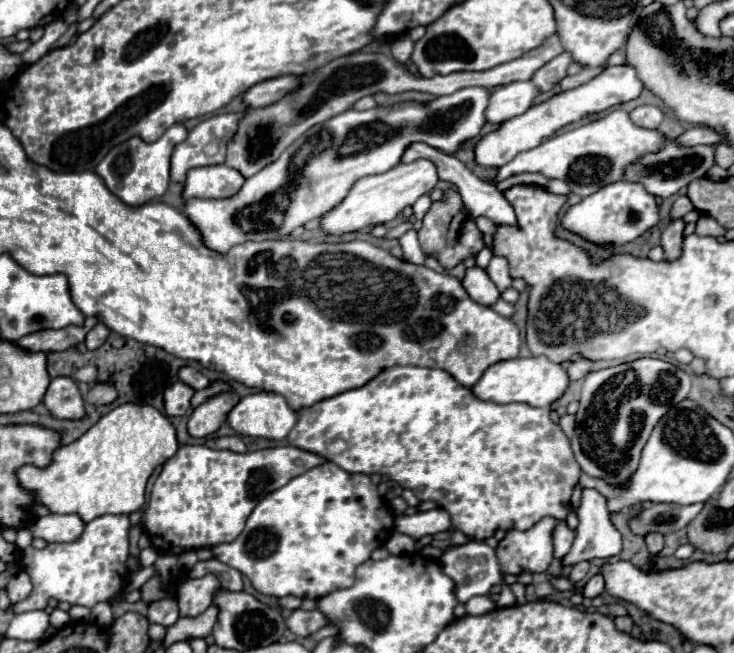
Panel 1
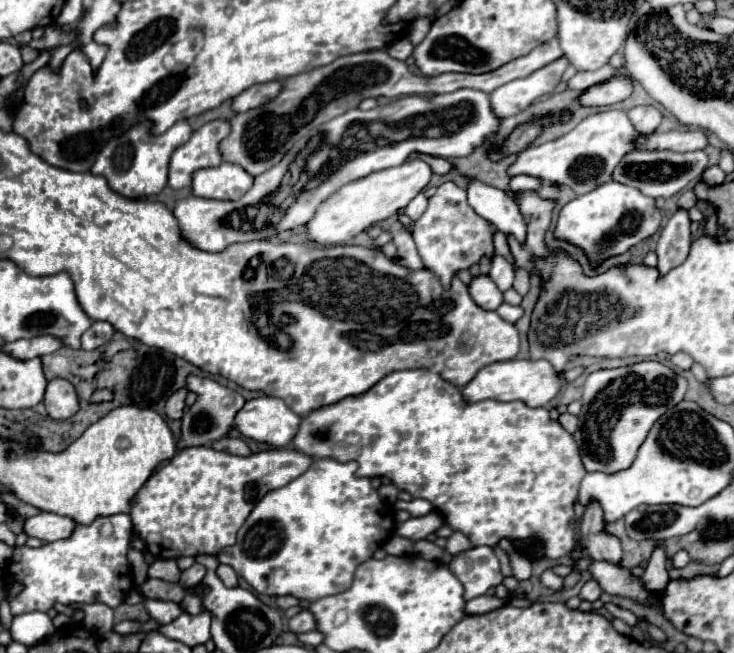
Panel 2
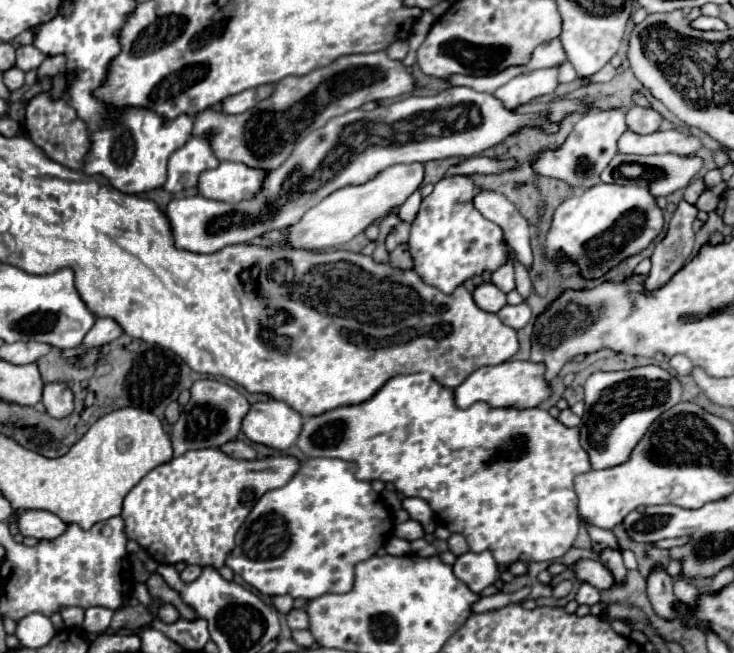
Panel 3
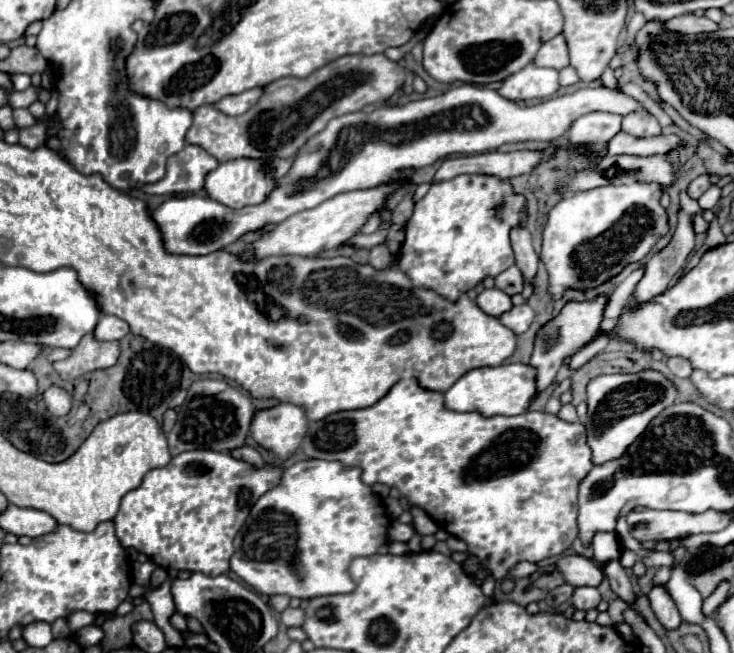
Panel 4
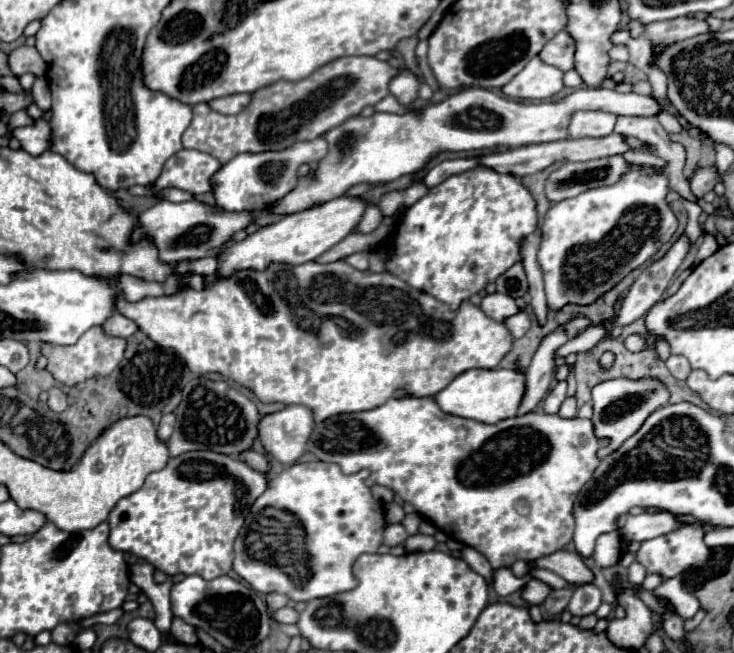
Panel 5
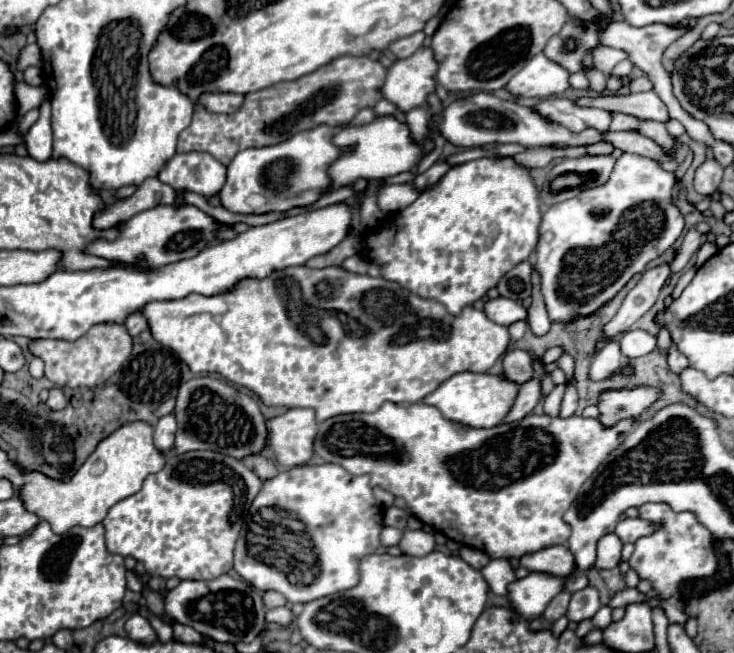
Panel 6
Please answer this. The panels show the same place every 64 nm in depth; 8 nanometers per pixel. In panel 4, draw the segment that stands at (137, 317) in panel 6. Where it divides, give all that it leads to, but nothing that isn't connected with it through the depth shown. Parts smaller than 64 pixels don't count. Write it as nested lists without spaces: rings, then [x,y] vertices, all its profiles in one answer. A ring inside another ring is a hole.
[[[104,314],[98,320],[92,334],[96,336],[96,340],[120,340],[122,336],[128,334],[128,324],[124,320],[120,320],[120,318],[116,318],[116,316]]]

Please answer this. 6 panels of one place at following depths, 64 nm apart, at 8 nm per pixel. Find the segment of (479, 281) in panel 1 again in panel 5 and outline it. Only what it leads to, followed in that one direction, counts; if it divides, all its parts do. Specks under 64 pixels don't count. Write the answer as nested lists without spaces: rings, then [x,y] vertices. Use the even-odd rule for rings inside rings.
[[[494,292],[494,294],[486,294],[482,298],[482,304],[480,308],[484,310],[484,314],[496,322],[502,322],[504,318],[512,316],[518,312],[518,306],[516,302],[512,300],[512,296],[504,296],[500,292]]]

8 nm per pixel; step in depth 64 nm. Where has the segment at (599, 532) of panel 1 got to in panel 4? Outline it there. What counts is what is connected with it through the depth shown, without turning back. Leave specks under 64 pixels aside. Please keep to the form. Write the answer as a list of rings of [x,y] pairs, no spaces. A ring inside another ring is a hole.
[[[616,558],[616,560],[610,560],[610,562],[606,562],[604,564],[604,570],[606,570],[606,576],[608,576],[608,580],[610,580],[610,586],[612,586],[612,590],[618,594],[618,598],[622,598],[622,600],[626,600],[626,602],[634,602],[634,592],[632,592],[632,584],[630,584],[630,580],[628,580],[628,576],[626,576],[626,570],[622,568],[622,564],[620,564],[620,560]]]

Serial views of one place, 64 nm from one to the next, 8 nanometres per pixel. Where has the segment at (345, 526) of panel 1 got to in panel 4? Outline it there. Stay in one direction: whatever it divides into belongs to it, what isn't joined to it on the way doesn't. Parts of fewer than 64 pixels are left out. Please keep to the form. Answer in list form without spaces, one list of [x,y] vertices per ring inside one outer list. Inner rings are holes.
[[[304,460],[304,462],[296,462],[290,468],[284,470],[282,474],[282,482],[268,490],[250,510],[250,516],[246,520],[246,524],[242,526],[242,530],[238,532],[238,536],[234,538],[234,556],[230,560],[230,570],[236,572],[246,584],[250,584],[252,588],[256,588],[256,592],[272,596],[272,594],[286,594],[290,598],[300,598],[300,600],[308,600],[308,598],[316,598],[316,596],[330,596],[330,594],[346,594],[352,592],[356,588],[352,576],[350,576],[350,562],[354,558],[360,556],[372,556],[378,552],[378,548],[382,544],[386,544],[386,534],[390,528],[390,516],[386,516],[386,508],[380,496],[374,496],[372,488],[368,484],[364,484],[360,480],[360,468],[344,468],[340,462],[328,462],[328,460]]]

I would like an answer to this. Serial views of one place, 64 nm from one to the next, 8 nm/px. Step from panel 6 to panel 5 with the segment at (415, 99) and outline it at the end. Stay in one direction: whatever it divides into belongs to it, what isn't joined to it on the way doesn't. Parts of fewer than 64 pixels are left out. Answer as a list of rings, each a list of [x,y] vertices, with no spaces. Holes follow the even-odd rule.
[[[400,70],[400,74],[390,82],[390,94],[394,94],[402,106],[410,104],[418,94],[416,76],[410,70]]]

